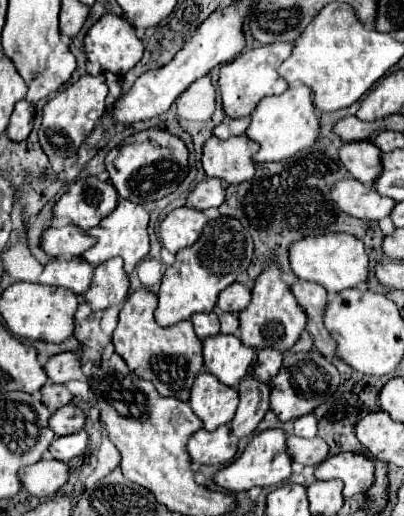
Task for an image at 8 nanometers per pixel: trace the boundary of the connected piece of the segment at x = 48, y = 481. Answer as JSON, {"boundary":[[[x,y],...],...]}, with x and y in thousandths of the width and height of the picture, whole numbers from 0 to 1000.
{"boundary":[[[111,886],[87,901],[52,909],[57,944],[97,967],[136,959],[176,924],[176,909],[166,897]]]}

